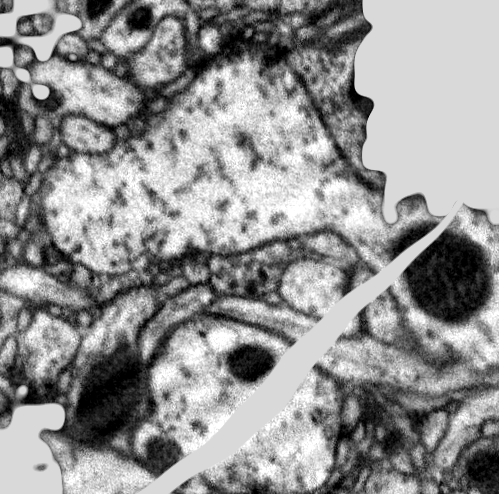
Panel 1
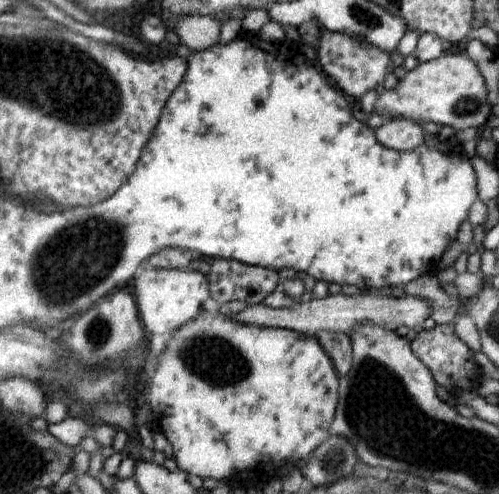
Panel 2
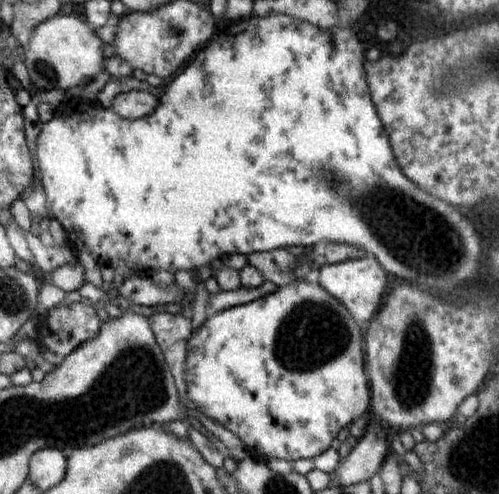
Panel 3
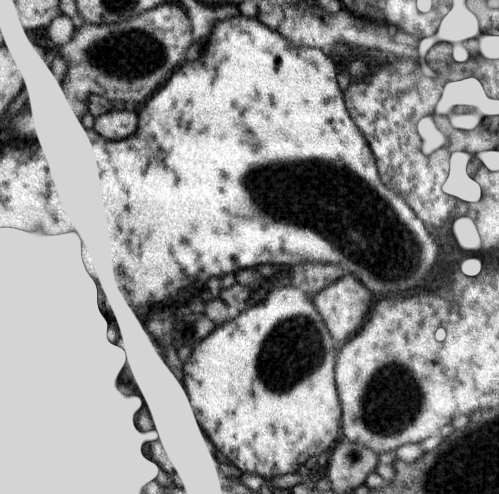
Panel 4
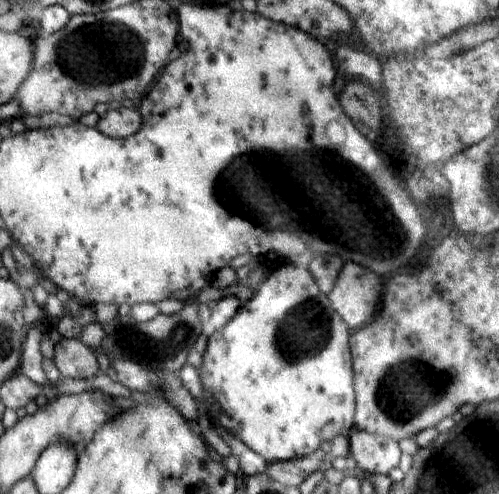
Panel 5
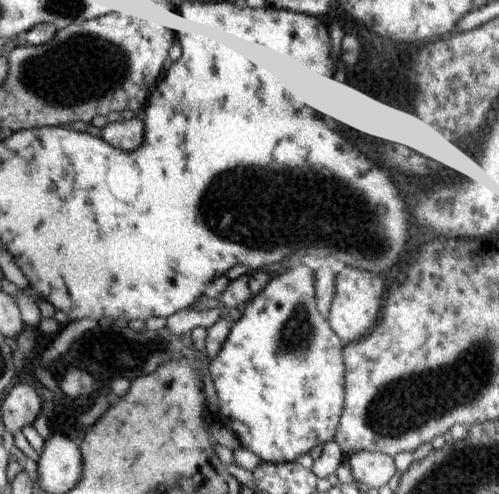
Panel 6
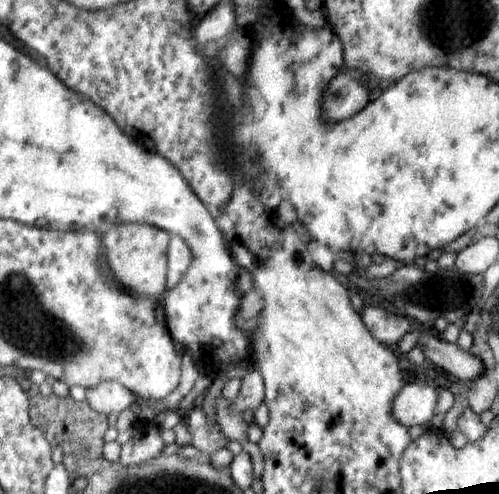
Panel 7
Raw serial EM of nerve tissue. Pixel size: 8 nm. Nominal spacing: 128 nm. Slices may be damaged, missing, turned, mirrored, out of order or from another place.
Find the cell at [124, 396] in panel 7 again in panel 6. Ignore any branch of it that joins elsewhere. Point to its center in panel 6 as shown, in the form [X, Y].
[373, 469]

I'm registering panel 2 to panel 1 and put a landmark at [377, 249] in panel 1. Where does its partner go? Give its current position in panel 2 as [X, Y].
[116, 254]

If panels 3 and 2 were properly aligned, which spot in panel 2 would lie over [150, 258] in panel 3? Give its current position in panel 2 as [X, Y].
[367, 282]

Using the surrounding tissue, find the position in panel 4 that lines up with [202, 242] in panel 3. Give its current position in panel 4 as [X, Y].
[177, 267]

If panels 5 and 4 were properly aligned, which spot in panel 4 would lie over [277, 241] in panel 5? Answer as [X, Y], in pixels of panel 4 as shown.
[281, 246]

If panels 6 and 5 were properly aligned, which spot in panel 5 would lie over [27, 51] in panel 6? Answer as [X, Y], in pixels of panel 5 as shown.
[37, 31]

